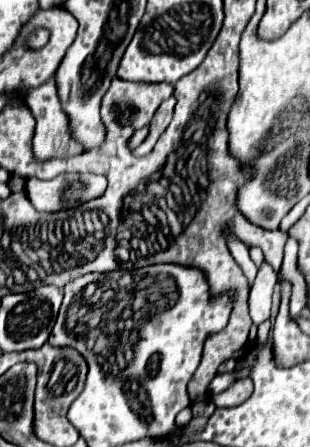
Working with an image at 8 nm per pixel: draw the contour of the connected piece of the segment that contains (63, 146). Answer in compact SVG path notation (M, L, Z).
M55 75L51 81L25 91L25 103L35 113L37 157L57 159L74 156L83 151L82 145L69 135L68 117L65 117L59 99Z

